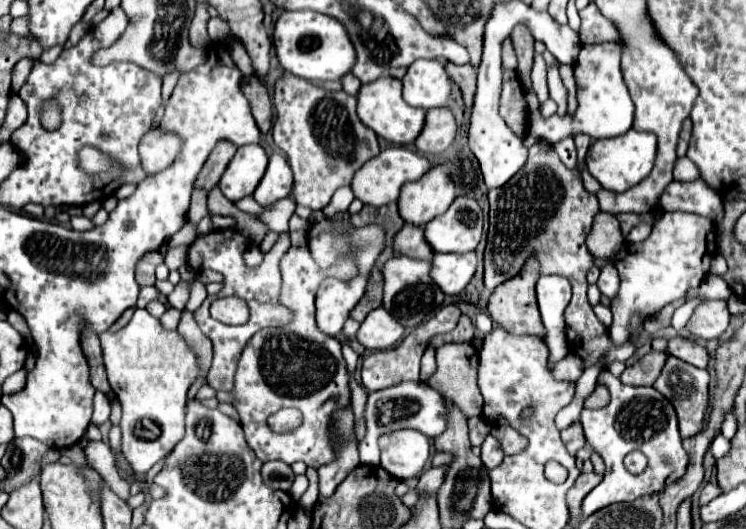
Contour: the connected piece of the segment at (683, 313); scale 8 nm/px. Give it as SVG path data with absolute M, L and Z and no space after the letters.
M693 299L693 301L687 301L687 303L683 303L681 307L677 307L675 313L673 313L673 319L671 319L671 327L673 327L675 331L681 331L681 329L685 327L685 323L689 321L695 305L699 305L699 303L701 303L701 299Z

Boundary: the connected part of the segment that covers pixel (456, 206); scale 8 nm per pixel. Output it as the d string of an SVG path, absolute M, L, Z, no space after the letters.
M459 195L443 215L425 225L425 239L435 253L467 253L479 245L481 225L483 211L477 201Z

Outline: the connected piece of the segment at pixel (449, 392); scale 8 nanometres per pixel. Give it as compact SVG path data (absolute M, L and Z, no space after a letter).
M472 343L446 344L437 349L437 369L425 381L429 387L439 391L443 397L451 399L463 413L467 415L481 415L484 400L478 385L478 351Z

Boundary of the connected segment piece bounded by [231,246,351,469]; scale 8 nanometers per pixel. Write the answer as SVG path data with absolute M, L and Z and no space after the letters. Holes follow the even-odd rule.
M289 247L281 259L281 295L283 305L297 313L297 321L279 329L263 329L245 345L235 373L233 397L241 415L241 425L249 447L261 461L303 461L307 467L319 469L337 459L331 447L331 421L337 409L351 405L351 389L347 383L347 363L341 355L341 343L327 337L315 325L315 293L327 277L325 269L317 267L309 247ZM297 407L303 413L303 423L297 431L275 435L265 425L265 419L283 409Z

